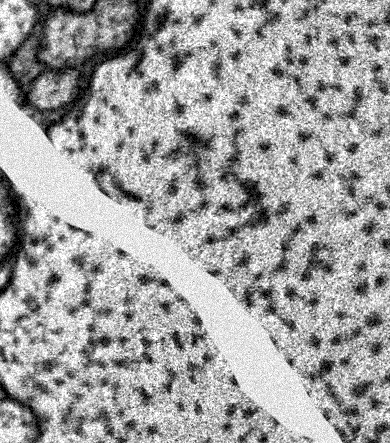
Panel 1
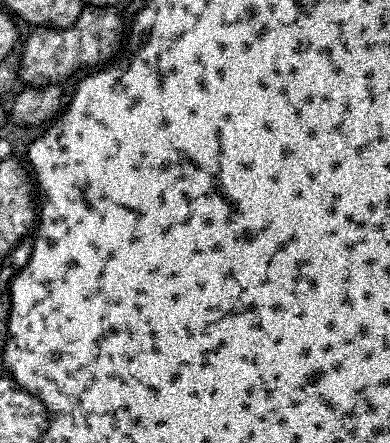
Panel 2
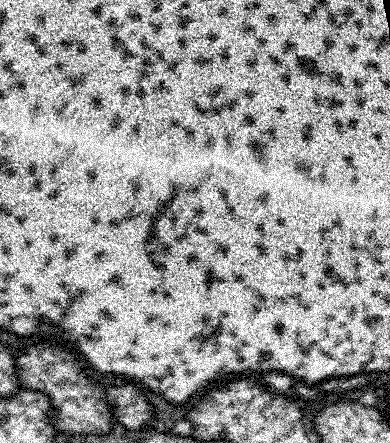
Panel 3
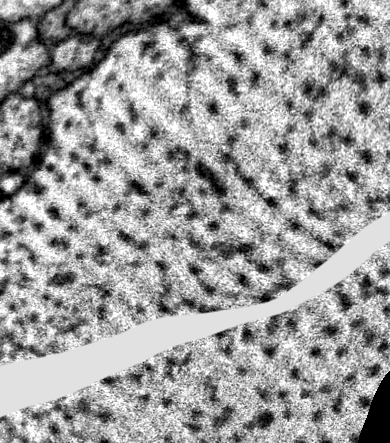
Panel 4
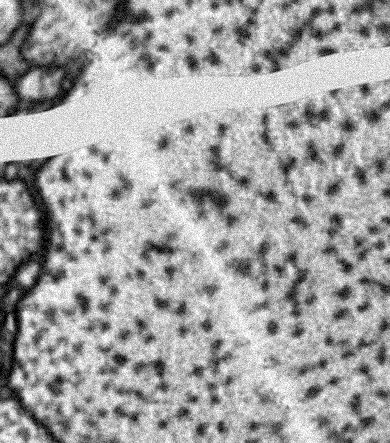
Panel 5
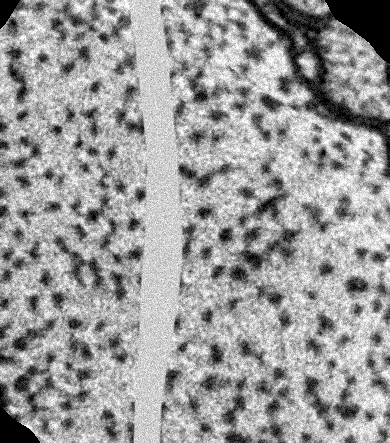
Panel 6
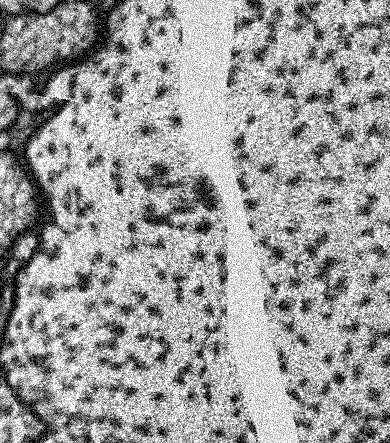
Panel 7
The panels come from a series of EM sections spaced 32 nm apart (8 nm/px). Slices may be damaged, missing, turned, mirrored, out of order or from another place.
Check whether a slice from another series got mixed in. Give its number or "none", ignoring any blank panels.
none

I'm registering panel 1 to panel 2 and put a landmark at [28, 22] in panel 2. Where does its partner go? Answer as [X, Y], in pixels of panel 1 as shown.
[49, 1]

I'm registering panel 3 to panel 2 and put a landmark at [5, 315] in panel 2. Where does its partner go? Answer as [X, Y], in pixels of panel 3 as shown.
[344, 379]

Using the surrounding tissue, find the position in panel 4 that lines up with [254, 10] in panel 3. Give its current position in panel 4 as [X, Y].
[334, 404]

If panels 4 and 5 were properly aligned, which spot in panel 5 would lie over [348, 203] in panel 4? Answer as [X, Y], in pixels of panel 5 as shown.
[340, 181]

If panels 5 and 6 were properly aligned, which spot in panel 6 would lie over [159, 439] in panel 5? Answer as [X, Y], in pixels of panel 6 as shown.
[89, 75]

